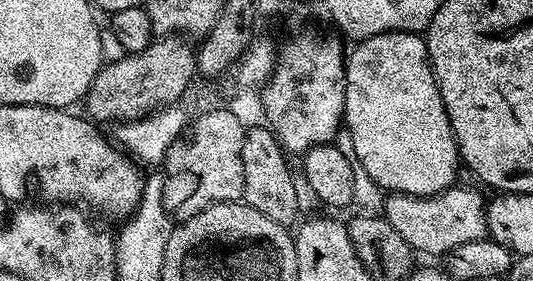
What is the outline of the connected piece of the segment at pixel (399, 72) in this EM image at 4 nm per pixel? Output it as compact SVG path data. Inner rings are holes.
M383 32L377 36L371 36L365 40L359 41L355 45L356 48L347 53L346 63L344 65L344 114L343 114L343 123L346 125L347 130L350 132L351 137L354 140L354 151L358 156L359 161L362 166L366 168L366 174L370 176L374 183L376 183L381 190L385 193L391 194L394 192L404 192L407 196L436 196L439 192L445 192L448 188L453 187L456 184L456 170L461 167L462 161L460 159L460 151L456 148L456 139L454 138L454 130L450 126L450 118L446 114L446 106L442 102L442 94L438 90L438 82L434 78L432 73L432 66L428 63L428 46L423 35L414 33L414 32Z

